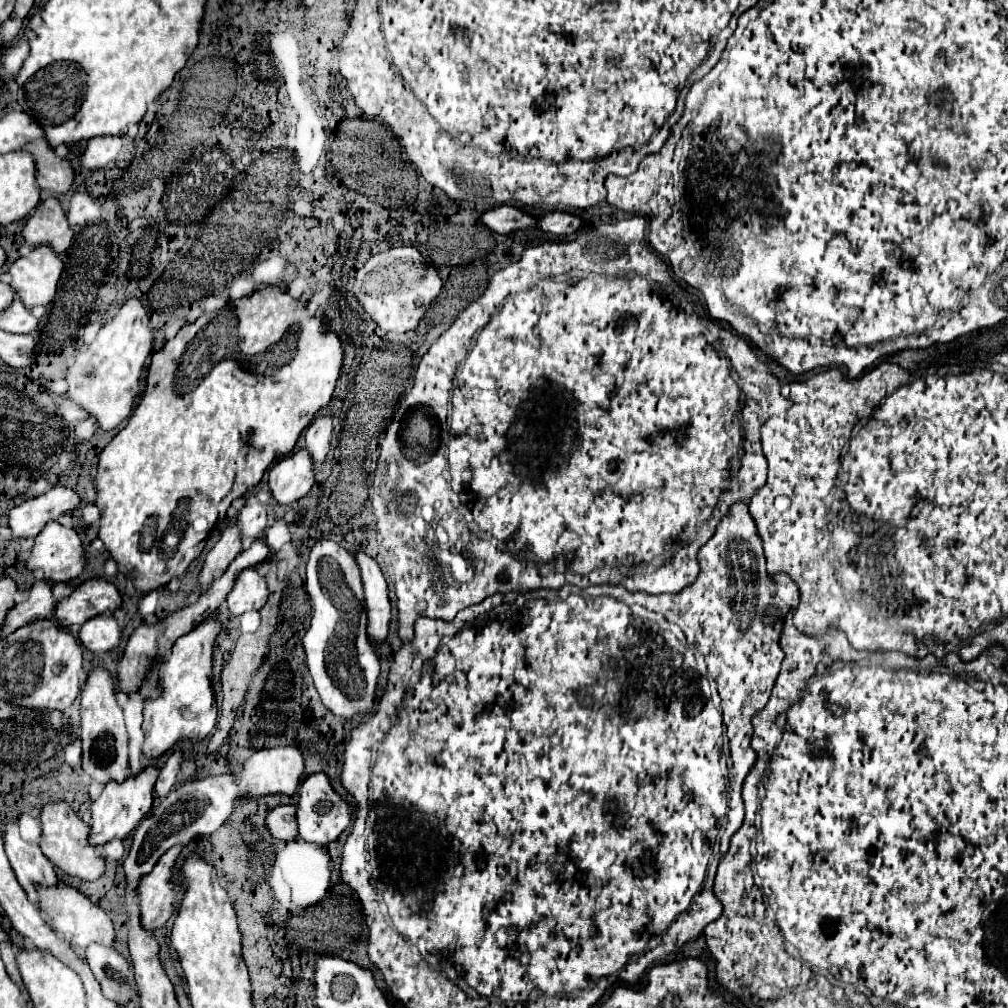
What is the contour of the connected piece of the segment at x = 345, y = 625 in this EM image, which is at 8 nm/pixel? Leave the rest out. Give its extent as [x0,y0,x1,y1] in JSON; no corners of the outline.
[303,539,379,719]

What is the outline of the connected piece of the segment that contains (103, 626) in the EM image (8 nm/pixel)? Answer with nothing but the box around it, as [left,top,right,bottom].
[79,617,121,653]

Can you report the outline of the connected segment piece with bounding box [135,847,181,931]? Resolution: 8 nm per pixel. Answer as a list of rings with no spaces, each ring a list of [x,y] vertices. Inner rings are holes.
[[[171,847],[153,867],[149,875],[145,875],[137,889],[135,897],[141,911],[141,927],[147,931],[161,929],[173,915],[177,893],[173,885],[169,885],[171,871],[175,867],[175,861],[181,853],[181,847]]]

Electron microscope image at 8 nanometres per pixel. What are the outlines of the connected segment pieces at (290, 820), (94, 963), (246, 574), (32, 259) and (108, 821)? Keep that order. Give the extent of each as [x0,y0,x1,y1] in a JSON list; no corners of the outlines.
[[267,805,299,841],[85,945,139,1003],[227,567,269,615],[9,245,63,309],[91,767,159,845]]

